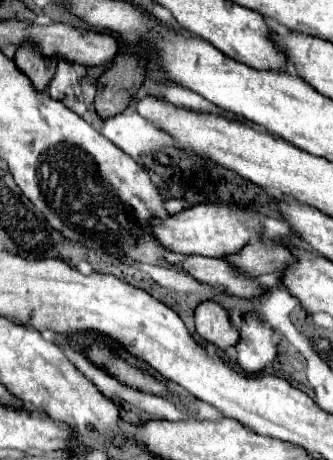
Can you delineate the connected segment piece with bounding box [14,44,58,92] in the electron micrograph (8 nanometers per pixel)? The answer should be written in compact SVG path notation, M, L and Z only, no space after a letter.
M26 44L20 50L16 50L14 64L22 74L26 74L32 80L32 86L38 92L44 92L48 88L52 76L54 76L58 60L56 58L44 58L44 56L36 54L36 50L32 46Z

